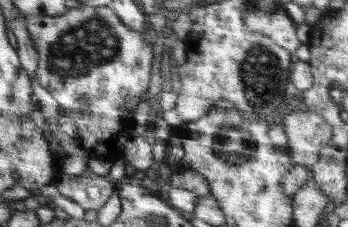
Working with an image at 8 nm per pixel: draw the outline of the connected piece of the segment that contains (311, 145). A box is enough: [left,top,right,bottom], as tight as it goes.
[284,110,332,166]

